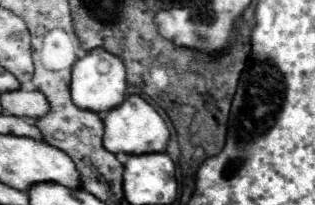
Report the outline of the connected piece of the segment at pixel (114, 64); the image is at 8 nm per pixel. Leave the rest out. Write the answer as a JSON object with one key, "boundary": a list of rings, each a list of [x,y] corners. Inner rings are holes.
{"boundary":[[[97,47],[85,53],[85,57],[77,59],[71,71],[71,99],[77,107],[87,111],[109,111],[117,107],[127,97],[127,81],[125,81],[125,65],[119,57],[107,53]]]}

